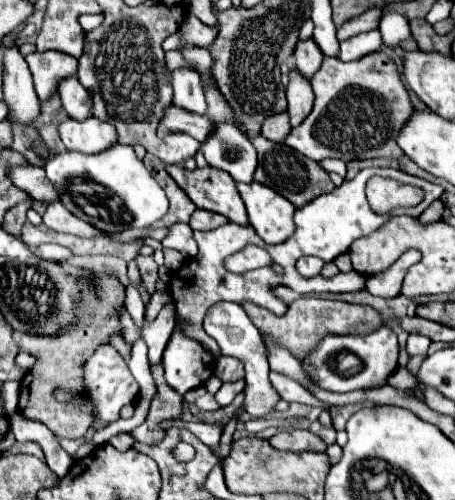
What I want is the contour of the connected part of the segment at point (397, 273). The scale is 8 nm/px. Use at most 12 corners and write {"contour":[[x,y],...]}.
{"contour":[[417,250],[405,252],[383,274],[367,278],[367,292],[393,298],[407,268],[421,260]]}

